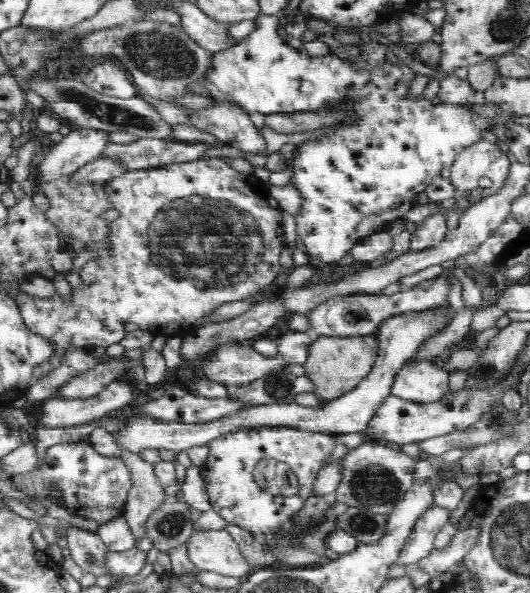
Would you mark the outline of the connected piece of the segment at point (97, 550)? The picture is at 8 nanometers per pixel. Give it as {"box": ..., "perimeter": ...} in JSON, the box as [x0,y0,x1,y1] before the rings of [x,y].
{"box":[65,526,108,577],"perimeter":[[[69,526],[65,532],[71,558],[79,567],[96,577],[106,574],[104,561],[108,552],[103,539],[96,532]]]}

